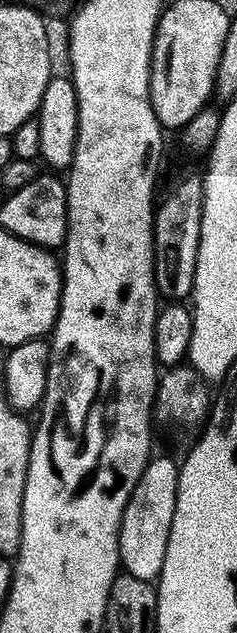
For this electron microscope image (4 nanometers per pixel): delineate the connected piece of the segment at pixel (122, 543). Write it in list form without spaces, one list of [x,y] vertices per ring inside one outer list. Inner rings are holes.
[[[152,456],[127,501],[119,524],[119,564],[129,575],[142,581],[154,582],[165,563],[178,482],[179,465],[167,457]]]

